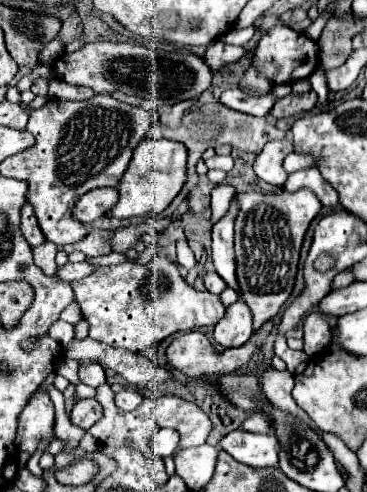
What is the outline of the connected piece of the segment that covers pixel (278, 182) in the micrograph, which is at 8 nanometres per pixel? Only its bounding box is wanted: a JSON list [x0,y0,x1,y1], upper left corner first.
[254,140,292,186]

